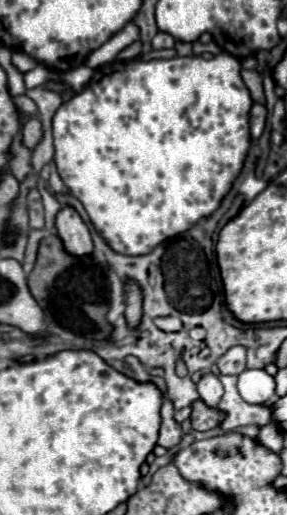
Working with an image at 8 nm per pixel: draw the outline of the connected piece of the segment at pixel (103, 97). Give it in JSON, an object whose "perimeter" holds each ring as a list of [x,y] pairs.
{"perimeter":[[[217,54],[215,58],[201,58],[201,56],[191,56],[191,58],[171,58],[171,60],[115,60],[111,64],[105,64],[95,70],[95,76],[89,80],[89,84],[77,92],[69,102],[61,104],[57,114],[53,116],[53,138],[55,138],[55,162],[57,170],[71,190],[75,198],[79,198],[97,228],[97,232],[109,242],[109,246],[119,252],[119,254],[129,254],[129,256],[139,256],[151,252],[157,244],[167,240],[169,236],[175,236],[177,232],[189,230],[193,224],[197,224],[203,216],[209,216],[217,206],[221,204],[223,196],[229,192],[231,182],[239,174],[245,152],[251,146],[249,140],[249,108],[253,104],[247,86],[241,80],[241,62],[231,56],[231,54]]]}

